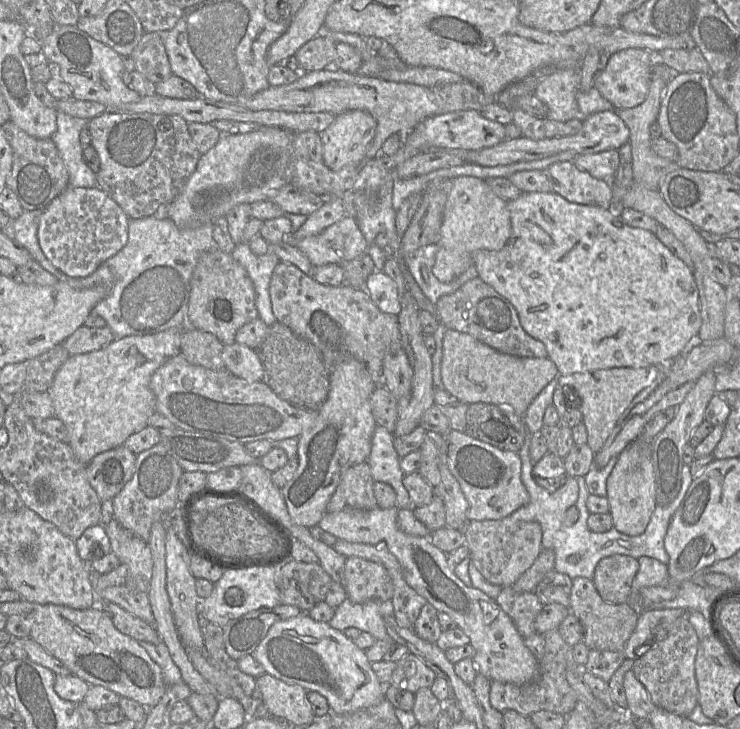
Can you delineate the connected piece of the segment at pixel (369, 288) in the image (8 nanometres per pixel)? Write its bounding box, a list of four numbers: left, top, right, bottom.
[364,271,401,316]

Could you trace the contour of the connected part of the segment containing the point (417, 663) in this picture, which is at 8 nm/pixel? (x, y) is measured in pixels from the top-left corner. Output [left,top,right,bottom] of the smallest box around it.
[390,653,436,694]

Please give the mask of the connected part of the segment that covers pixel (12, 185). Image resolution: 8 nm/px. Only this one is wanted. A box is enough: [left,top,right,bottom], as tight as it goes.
[1,121,68,211]

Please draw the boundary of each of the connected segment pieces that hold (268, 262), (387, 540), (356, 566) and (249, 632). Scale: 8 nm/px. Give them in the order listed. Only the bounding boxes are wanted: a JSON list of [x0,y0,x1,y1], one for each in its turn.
[[232,243,281,327],[318,509,539,685],[344,557,393,603],[223,603,307,661]]

